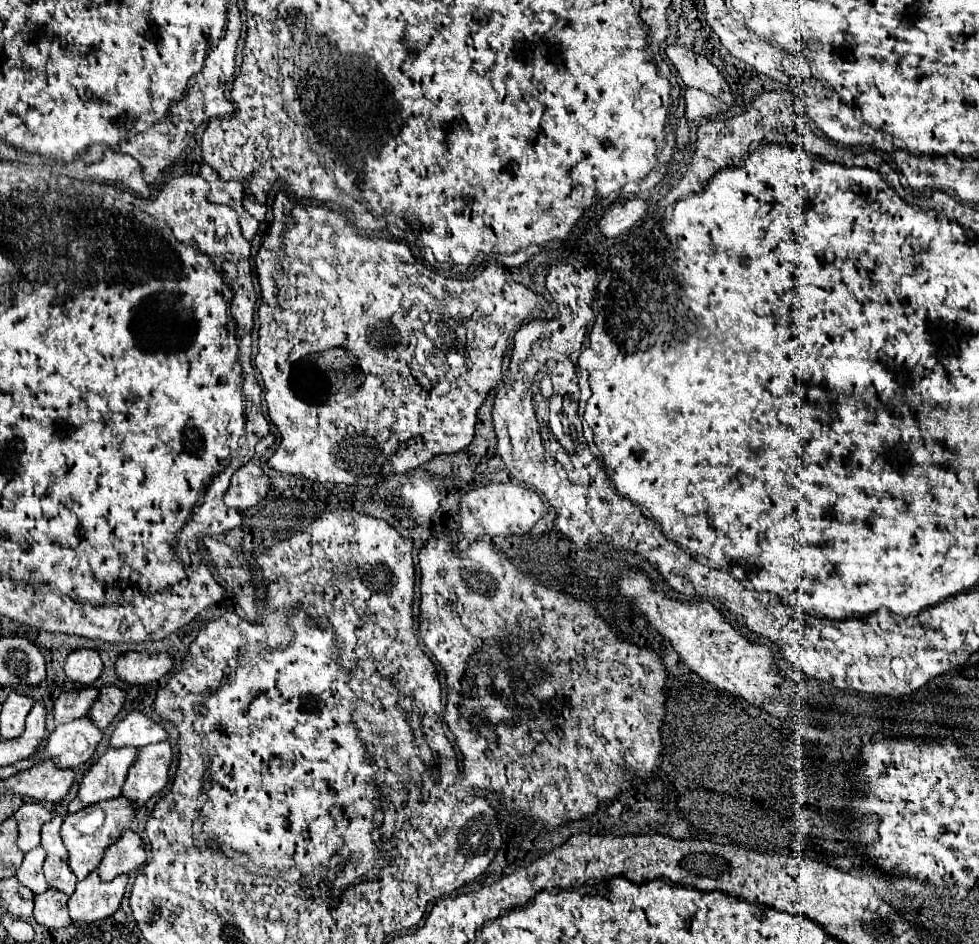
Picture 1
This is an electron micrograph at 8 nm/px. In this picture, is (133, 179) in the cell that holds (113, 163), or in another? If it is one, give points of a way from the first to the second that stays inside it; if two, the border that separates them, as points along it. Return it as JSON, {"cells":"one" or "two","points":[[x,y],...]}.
{"cells":"one","points":[[130,181]]}

